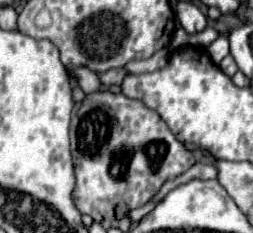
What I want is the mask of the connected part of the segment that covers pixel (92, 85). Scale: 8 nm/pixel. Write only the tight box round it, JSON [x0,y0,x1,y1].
[78,69,100,93]

